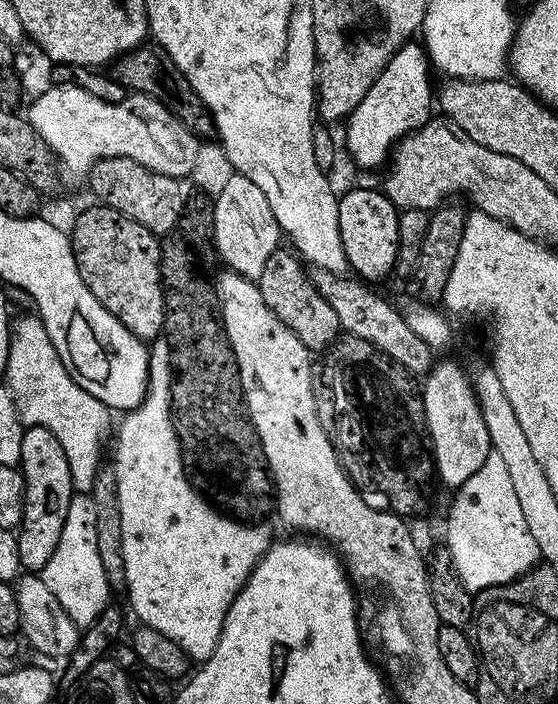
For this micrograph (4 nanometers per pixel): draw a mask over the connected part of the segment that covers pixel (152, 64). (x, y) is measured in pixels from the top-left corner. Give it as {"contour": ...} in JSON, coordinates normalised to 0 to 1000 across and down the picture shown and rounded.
{"contour":[[[253,65],[238,70],[237,74],[224,75],[222,80],[210,81],[199,92],[199,107],[222,126],[289,142],[305,156],[305,162],[312,162],[319,173],[333,178],[351,195],[385,195],[387,176],[380,172],[380,162],[362,145],[362,139],[355,139],[355,134],[341,122],[333,105],[326,105],[326,99],[319,99],[319,94],[312,94],[308,84],[296,80],[285,67],[265,67]]]}

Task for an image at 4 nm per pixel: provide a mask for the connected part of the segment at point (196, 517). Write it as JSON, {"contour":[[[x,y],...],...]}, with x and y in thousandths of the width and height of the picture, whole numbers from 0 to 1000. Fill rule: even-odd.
{"contour":[[[280,486],[271,490],[265,521],[265,560],[249,577],[224,589],[229,592],[217,602],[213,598],[211,612],[204,619],[204,666],[219,730],[219,791],[229,828],[226,852],[237,857],[256,891],[283,895],[283,901],[297,901],[297,906],[305,906],[333,928],[339,939],[364,940],[376,935],[376,929],[384,929],[384,918],[391,918],[405,872],[419,849],[459,808],[466,791],[480,783],[484,768],[468,754],[468,747],[446,751],[410,744],[391,733],[382,733],[339,699],[323,676],[315,631],[301,602],[301,550],[308,543],[308,524],[299,487]]]}

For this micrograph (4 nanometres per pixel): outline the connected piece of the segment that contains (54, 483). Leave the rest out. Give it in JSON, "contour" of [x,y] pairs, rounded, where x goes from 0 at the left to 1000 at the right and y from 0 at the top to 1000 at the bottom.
{"contour":[[[61,605],[43,608],[32,663],[43,673],[47,702],[43,703],[43,739],[25,761],[25,783],[32,787],[36,805],[45,814],[68,815],[82,804],[82,798],[90,798],[90,791],[104,777],[104,768],[111,766],[111,747],[118,747],[118,724],[125,724],[125,713],[133,703],[125,679],[125,656],[118,656],[118,645],[111,639],[111,632],[104,629],[104,622],[97,622],[90,611],[75,605]]]}

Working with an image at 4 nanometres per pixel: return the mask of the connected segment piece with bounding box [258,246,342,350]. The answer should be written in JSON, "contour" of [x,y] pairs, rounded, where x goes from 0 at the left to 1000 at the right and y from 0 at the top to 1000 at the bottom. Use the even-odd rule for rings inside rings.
{"contour":[[[509,349],[496,352],[491,361],[484,361],[475,381],[470,382],[462,399],[466,416],[477,435],[484,435],[495,450],[513,463],[520,463],[520,469],[527,469],[527,474],[552,496],[566,497],[581,493],[586,496],[604,487],[613,472],[606,446],[599,446],[591,429],[584,429],[584,423],[570,418],[557,391],[550,385],[545,388],[543,379],[547,381],[547,376],[529,357]]]}

